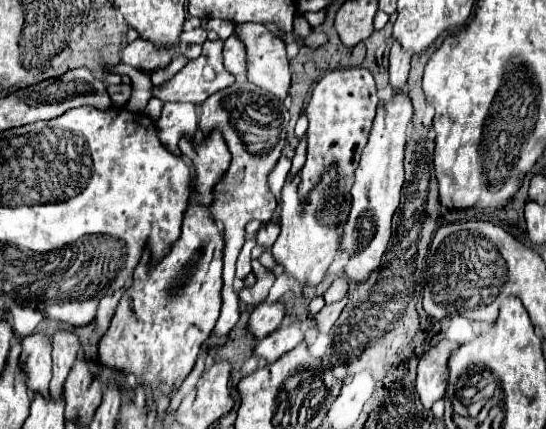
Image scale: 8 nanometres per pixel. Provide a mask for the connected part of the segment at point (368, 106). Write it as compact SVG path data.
M350 67L350 69L336 69L322 77L314 91L312 99L306 107L310 127L308 127L308 159L302 167L302 183L300 193L306 195L314 185L320 181L324 171L330 169L332 163L338 167L338 175L352 177L360 163L360 153L368 141L372 121L376 115L380 99L376 95L374 77L368 69Z

